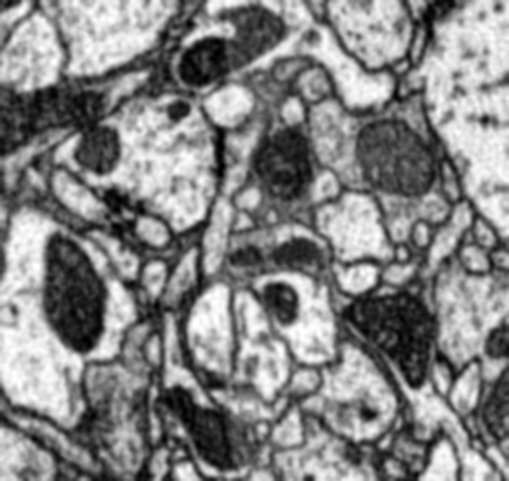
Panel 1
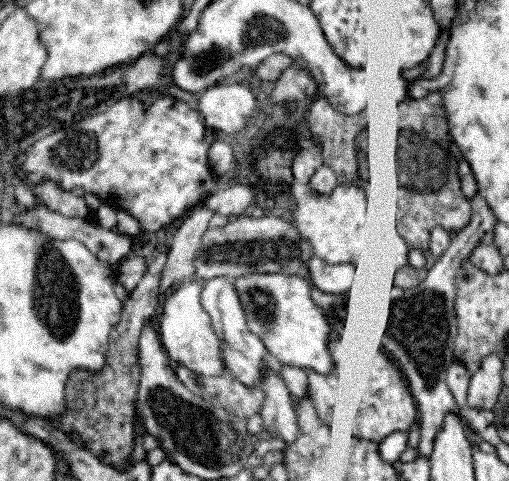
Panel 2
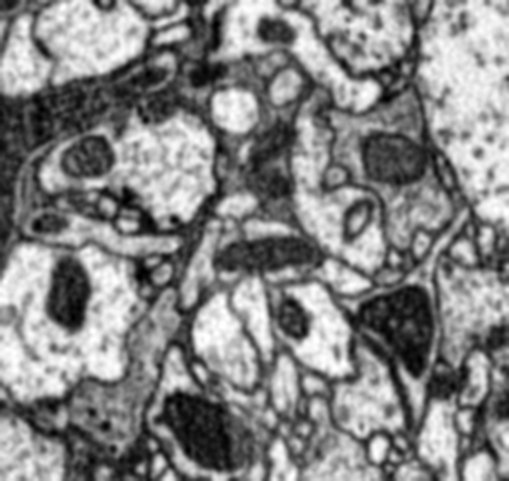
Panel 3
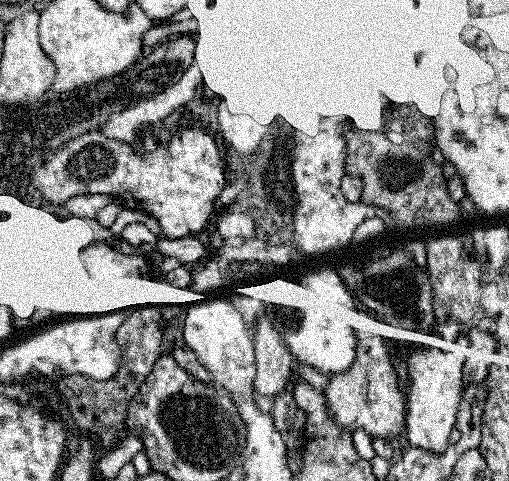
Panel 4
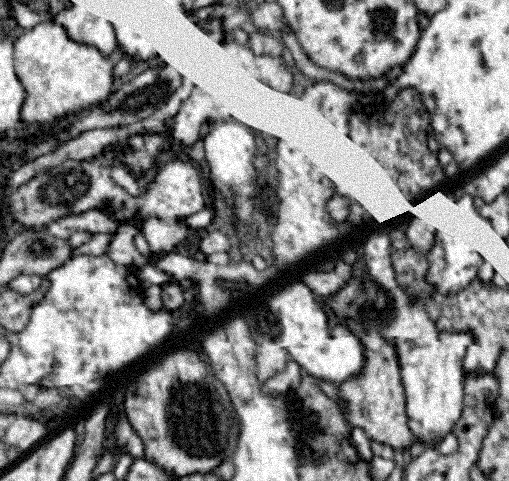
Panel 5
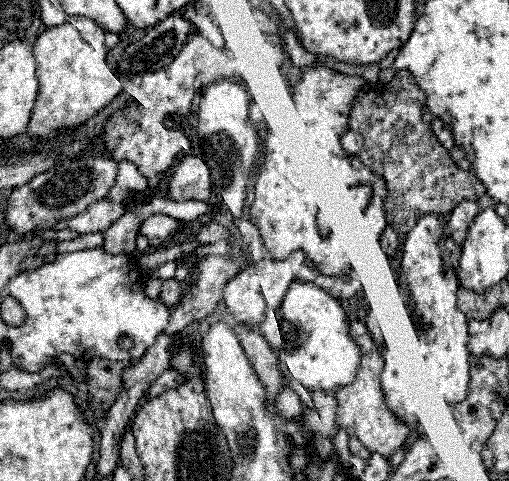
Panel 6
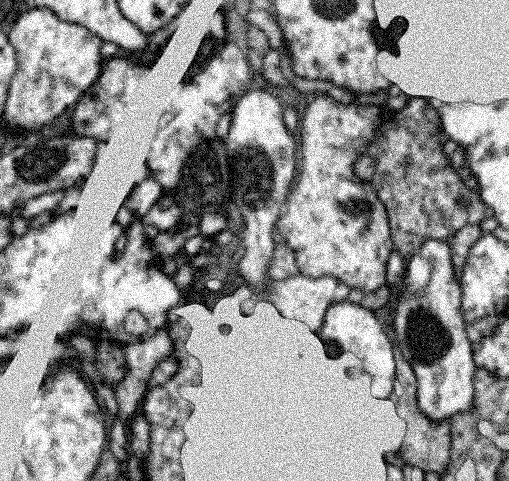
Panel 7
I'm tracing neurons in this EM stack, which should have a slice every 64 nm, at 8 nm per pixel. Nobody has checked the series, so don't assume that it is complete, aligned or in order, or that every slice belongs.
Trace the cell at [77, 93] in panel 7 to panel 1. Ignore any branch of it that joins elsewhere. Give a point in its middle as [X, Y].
[105, 26]

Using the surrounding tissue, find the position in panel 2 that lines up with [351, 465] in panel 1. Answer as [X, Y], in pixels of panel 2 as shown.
[359, 466]

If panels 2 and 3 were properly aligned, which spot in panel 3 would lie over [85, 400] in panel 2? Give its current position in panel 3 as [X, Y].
[97, 402]

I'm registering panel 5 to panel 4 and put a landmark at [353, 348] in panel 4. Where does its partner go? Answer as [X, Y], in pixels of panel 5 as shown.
[352, 356]

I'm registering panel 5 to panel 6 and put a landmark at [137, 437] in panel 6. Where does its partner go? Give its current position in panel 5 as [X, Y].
[128, 403]

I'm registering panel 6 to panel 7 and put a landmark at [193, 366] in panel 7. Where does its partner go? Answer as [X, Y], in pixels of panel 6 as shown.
[178, 384]

